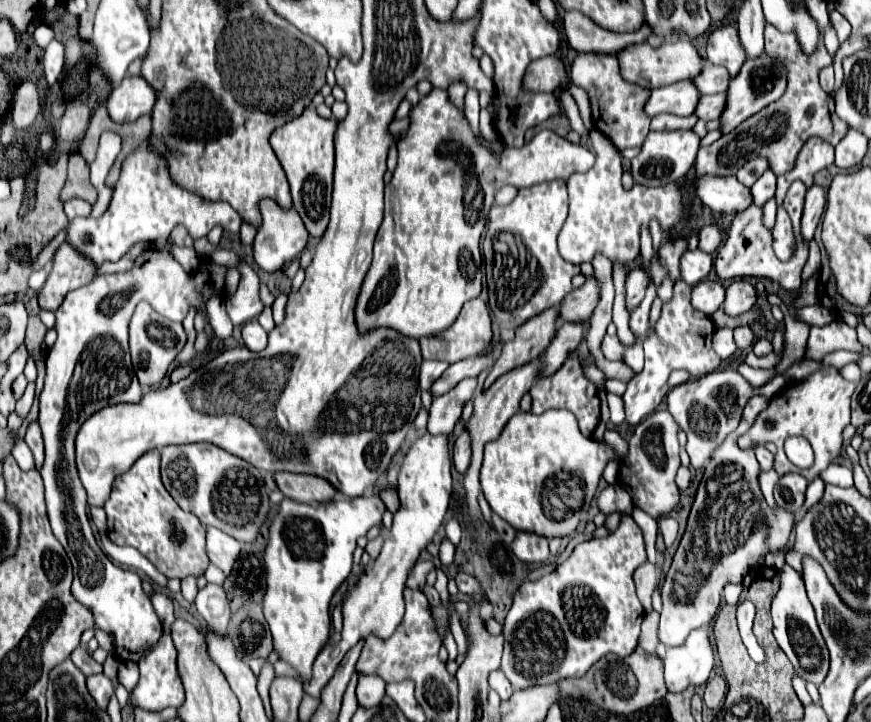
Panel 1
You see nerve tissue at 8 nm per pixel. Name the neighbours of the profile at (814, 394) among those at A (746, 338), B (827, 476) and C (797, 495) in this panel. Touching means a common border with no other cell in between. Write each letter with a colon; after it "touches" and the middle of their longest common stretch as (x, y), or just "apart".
A: apart
B: touches (825, 467)
C: touches (796, 473)

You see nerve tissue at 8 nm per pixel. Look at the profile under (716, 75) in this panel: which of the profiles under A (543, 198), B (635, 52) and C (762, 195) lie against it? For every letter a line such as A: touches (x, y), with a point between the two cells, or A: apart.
A: apart
B: touches (700, 72)
C: apart

